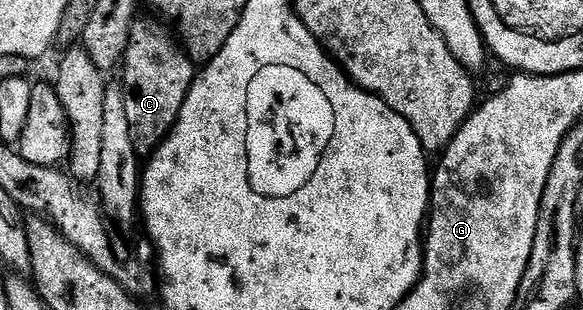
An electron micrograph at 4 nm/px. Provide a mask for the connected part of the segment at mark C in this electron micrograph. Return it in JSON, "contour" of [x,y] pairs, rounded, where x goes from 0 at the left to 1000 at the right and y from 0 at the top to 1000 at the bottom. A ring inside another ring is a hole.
{"contour":[[[235,58],[209,206],[216,384],[223,390],[223,442],[240,506],[259,500],[295,423],[329,281],[329,258],[340,239],[297,103],[280,71],[261,61]]]}

